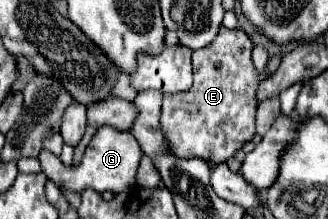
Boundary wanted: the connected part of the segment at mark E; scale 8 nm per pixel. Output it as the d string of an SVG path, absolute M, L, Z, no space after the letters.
M220 27L216 39L204 47L192 53L192 67L194 67L194 85L180 93L180 95L164 95L162 103L162 131L166 139L170 141L170 149L178 157L200 157L208 163L224 163L228 161L238 149L242 149L248 141L252 141L256 133L254 117L256 117L256 89L262 79L272 75L282 57L270 55L266 69L260 73L252 65L252 41L244 31L232 31L226 27Z

